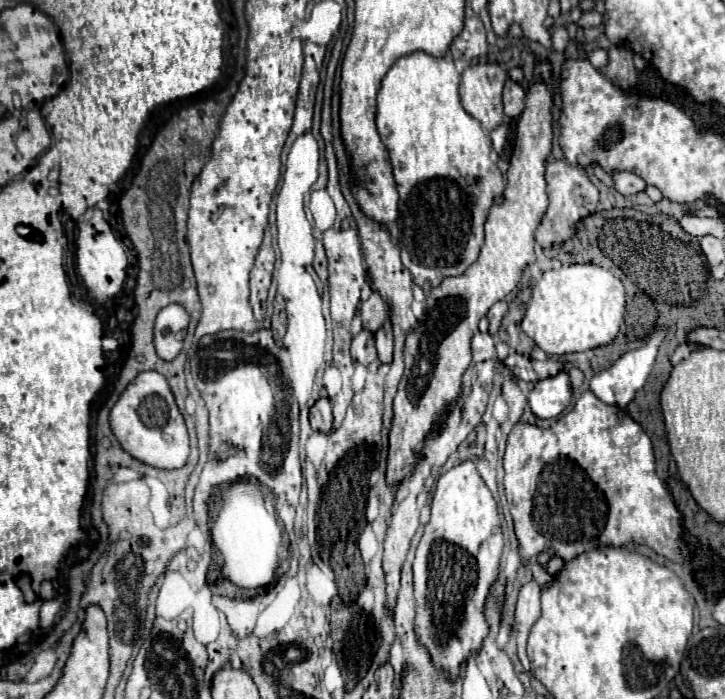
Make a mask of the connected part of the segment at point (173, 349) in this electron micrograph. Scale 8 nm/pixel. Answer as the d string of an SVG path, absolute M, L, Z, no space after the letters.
M170 304L162 308L154 324L156 354L166 362L174 360L182 350L186 330L188 330L188 314L184 312L184 308L180 308L180 304Z

